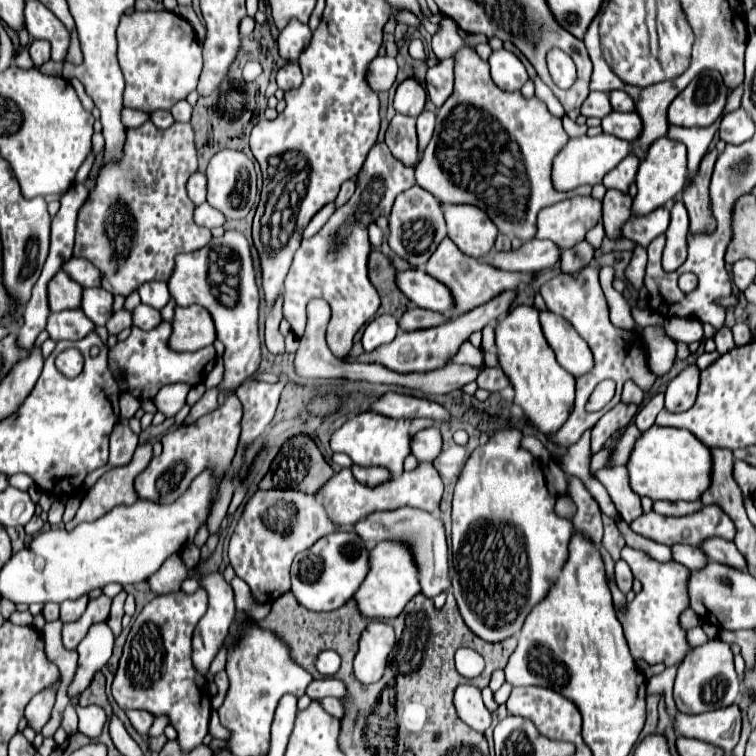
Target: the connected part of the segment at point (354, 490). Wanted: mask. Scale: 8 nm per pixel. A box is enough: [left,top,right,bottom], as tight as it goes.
[319,463,443,529]

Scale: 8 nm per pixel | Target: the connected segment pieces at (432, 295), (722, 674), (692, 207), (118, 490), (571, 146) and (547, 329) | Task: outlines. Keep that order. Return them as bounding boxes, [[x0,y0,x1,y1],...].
[[395,269,453,315],[673,641,739,713],[683,151,717,231],[65,443,152,531],[551,133,629,191],[539,311,593,377]]

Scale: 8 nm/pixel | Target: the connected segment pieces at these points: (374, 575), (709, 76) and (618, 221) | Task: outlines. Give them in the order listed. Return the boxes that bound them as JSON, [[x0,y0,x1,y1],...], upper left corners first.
[[353,541,421,619],[667,71,729,127],[603,191,631,241]]

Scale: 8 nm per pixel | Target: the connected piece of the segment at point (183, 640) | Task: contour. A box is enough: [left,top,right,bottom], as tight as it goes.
[111,589,211,751]

